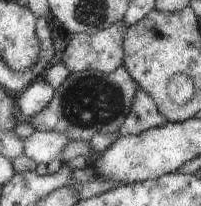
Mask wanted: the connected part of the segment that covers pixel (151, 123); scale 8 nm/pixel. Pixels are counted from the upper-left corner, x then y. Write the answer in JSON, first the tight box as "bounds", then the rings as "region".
{"bounds":[117,89,167,137],"region":[[[139,89],[135,94],[135,100],[131,104],[127,119],[117,134],[120,137],[123,135],[139,135],[154,127],[161,128],[167,123],[167,118],[157,111],[155,102],[147,95],[147,92]]]}

